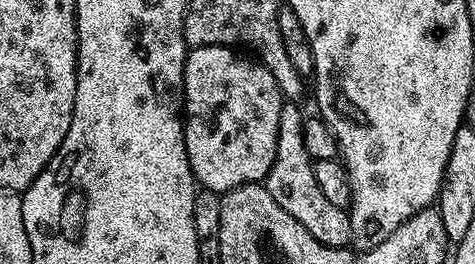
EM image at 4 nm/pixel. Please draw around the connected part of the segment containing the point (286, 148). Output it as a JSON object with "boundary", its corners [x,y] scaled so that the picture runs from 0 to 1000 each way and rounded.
{"boundary":[[[621,386],[598,390],[592,417],[592,462],[583,477],[583,568],[575,598],[575,629],[566,644],[558,686],[558,708],[566,735],[575,735],[575,765],[592,780],[667,917],[676,917],[695,939],[731,939],[741,920],[739,905],[739,822],[733,792],[701,780],[684,735],[676,735],[676,705],[667,705],[663,670],[663,629],[655,587],[642,568],[642,508],[638,504],[640,413],[629,413],[632,398]]]}

